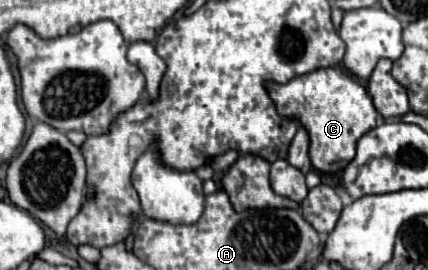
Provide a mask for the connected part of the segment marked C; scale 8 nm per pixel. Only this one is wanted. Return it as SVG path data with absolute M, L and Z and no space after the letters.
M320 68L296 76L288 86L270 82L268 92L282 116L296 118L308 130L312 166L324 174L340 174L352 162L358 138L378 124L378 112L368 92L340 68Z

